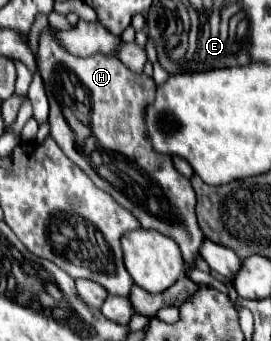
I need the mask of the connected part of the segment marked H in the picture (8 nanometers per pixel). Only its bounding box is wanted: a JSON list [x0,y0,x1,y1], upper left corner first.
[36,24,204,264]

